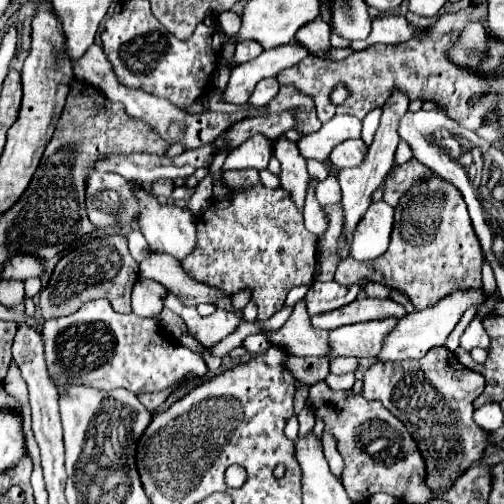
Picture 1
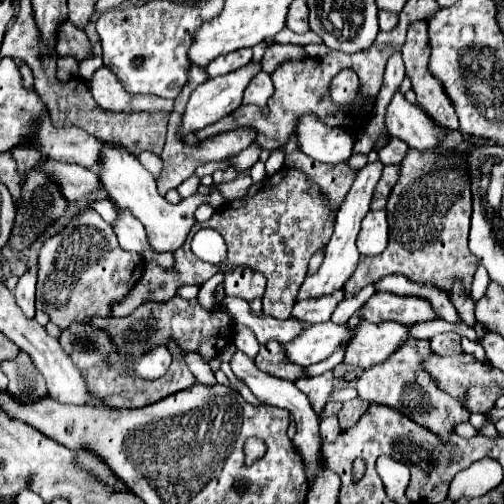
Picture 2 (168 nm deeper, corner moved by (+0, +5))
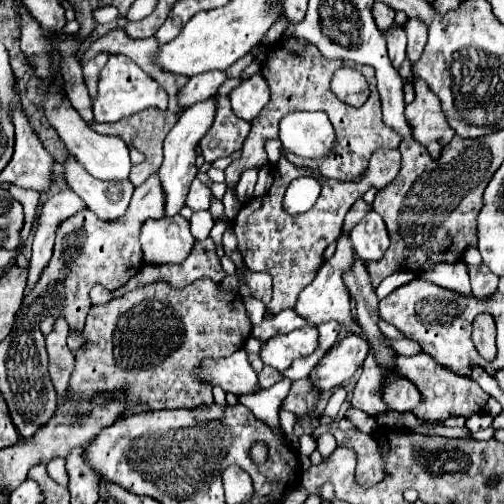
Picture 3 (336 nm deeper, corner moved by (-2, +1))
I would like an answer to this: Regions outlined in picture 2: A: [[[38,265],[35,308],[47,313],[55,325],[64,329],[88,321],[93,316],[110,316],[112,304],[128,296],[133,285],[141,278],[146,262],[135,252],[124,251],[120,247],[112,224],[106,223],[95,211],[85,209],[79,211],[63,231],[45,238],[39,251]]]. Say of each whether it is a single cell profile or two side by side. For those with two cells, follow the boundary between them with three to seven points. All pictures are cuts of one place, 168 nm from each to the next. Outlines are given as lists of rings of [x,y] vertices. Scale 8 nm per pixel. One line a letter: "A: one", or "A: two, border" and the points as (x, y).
A: one

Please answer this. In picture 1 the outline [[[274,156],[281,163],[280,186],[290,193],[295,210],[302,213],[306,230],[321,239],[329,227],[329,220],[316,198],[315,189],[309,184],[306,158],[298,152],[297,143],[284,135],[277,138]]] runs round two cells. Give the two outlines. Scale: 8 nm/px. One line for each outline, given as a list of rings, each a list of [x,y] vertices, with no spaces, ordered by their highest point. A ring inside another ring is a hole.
[[[284,135],[277,138],[274,156],[281,163],[281,173],[278,174],[280,186],[290,193],[295,210],[302,213],[305,206],[305,196],[307,196],[307,186],[310,183],[306,158],[298,152],[297,143],[287,140]]]
[[[311,184],[307,186],[307,196],[305,196],[305,206],[302,215],[304,217],[304,226],[308,232],[315,234],[321,239],[329,227],[328,215],[323,211],[321,204],[316,198],[315,189]]]

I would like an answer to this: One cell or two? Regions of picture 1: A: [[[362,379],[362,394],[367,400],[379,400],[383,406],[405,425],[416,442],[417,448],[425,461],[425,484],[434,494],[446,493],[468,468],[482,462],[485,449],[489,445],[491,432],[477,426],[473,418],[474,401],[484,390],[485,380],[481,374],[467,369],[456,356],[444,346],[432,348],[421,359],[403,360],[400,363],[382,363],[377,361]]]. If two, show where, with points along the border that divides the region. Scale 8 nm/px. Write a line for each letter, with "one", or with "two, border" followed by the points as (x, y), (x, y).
A: one

